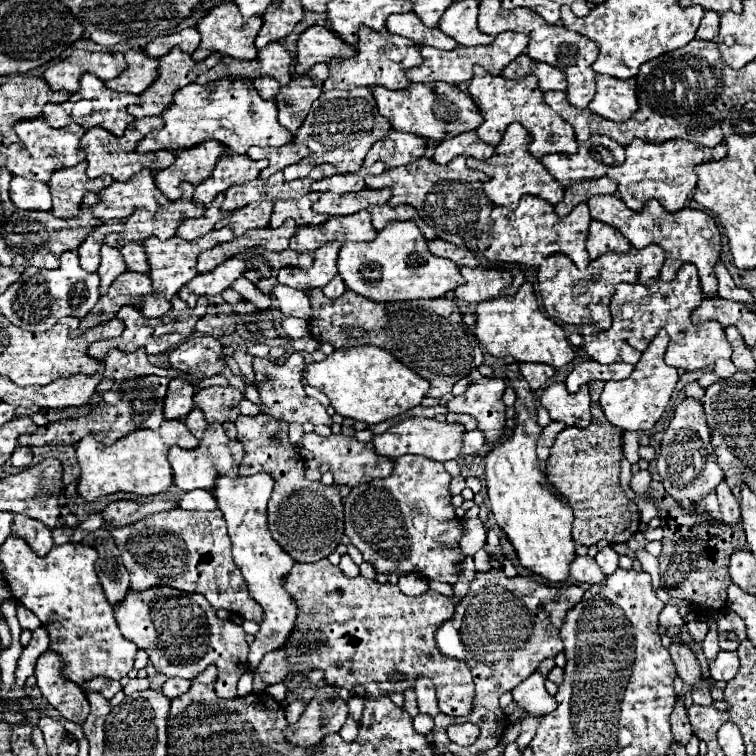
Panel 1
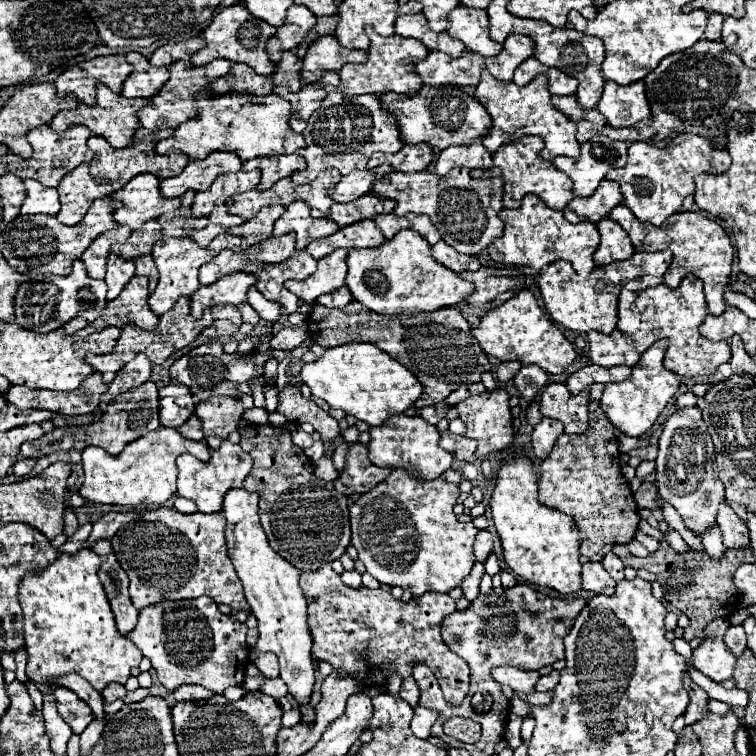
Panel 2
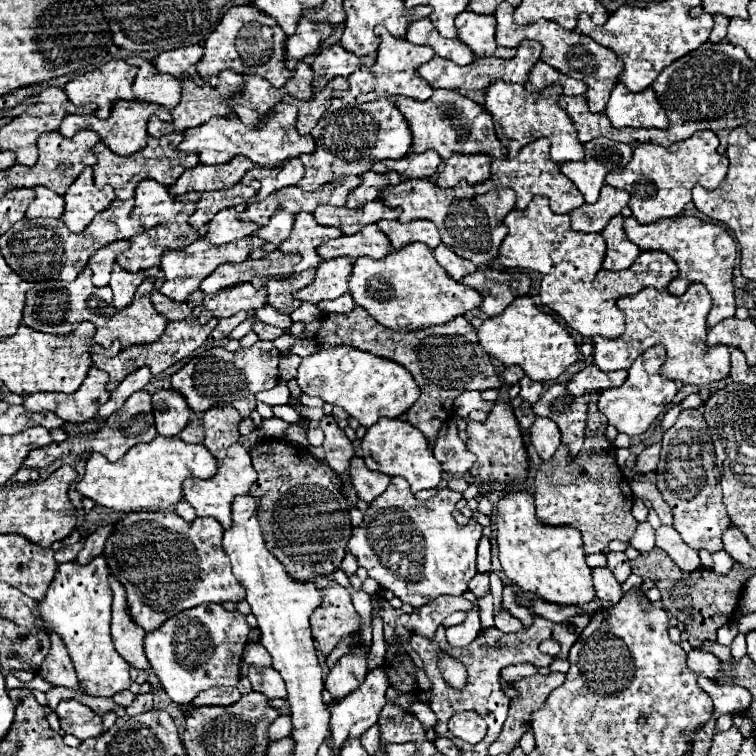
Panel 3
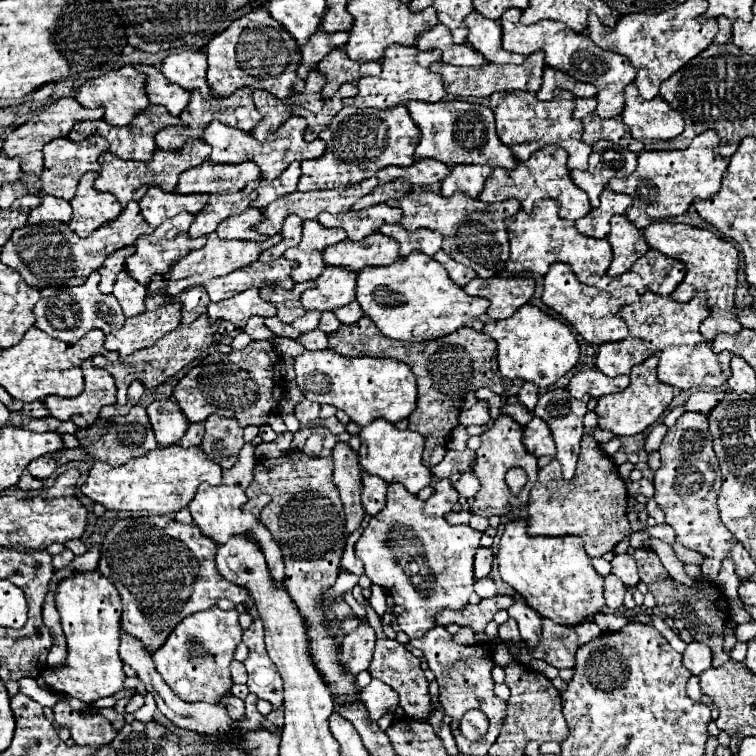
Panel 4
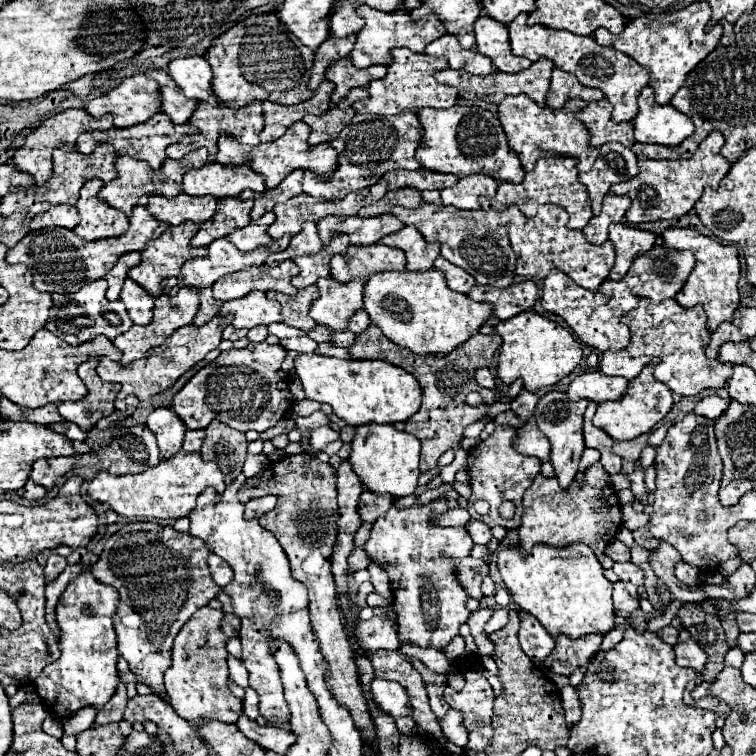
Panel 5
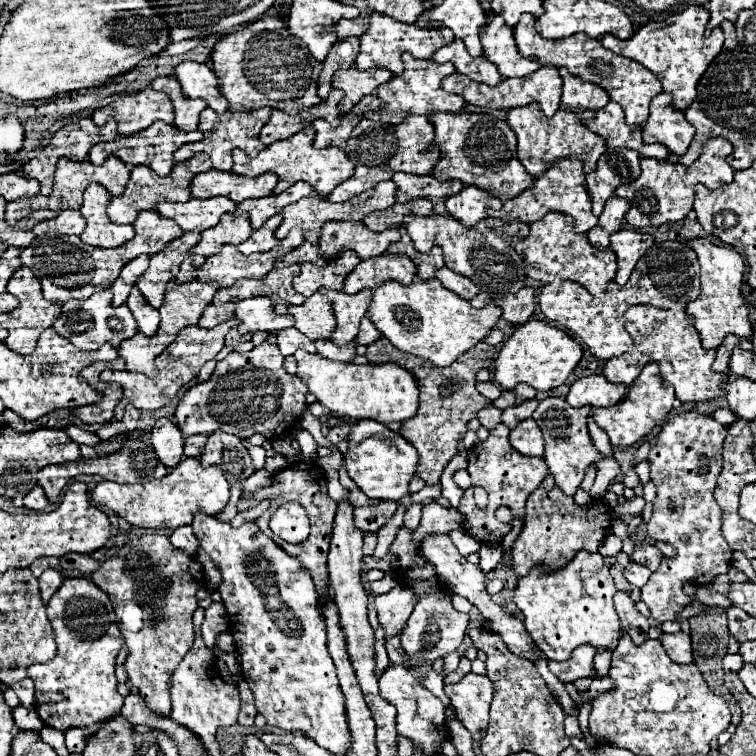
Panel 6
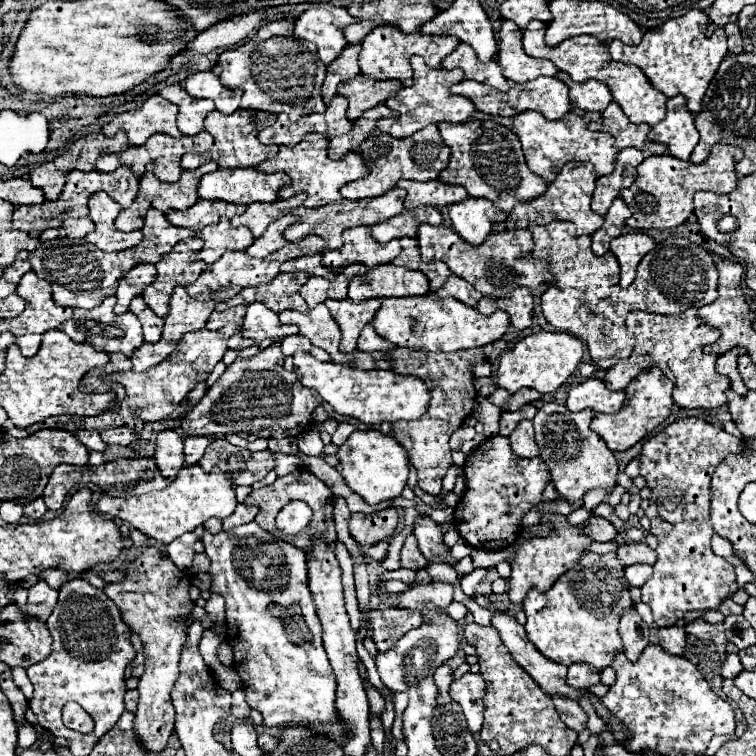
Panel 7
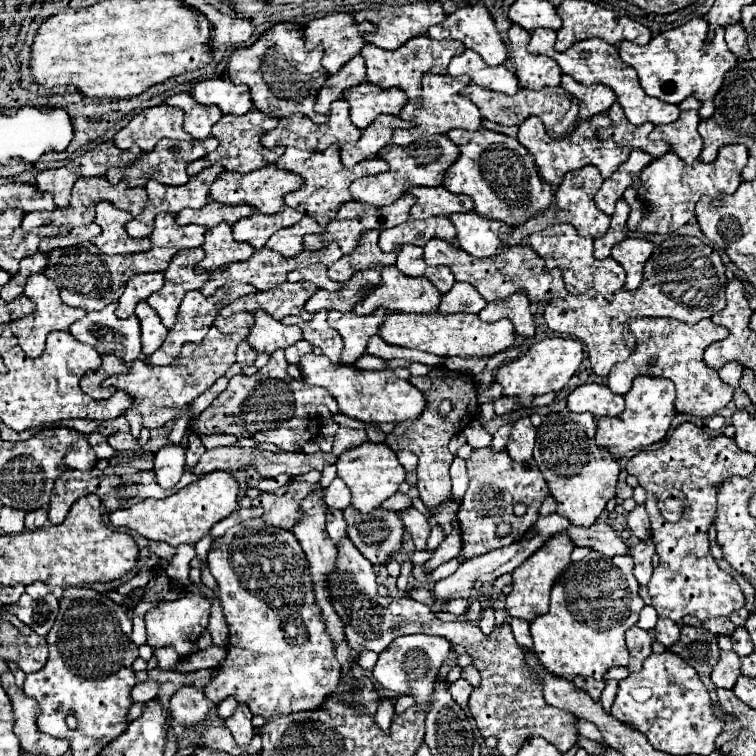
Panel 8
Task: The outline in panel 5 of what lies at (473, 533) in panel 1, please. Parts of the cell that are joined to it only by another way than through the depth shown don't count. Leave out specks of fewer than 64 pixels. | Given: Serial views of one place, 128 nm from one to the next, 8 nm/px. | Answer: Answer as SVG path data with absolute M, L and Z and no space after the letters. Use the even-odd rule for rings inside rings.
M468 556L466 560L460 562L460 568L456 568L456 572L460 572L460 584L468 588L468 596L482 600L480 584L482 584L482 578L488 576L488 562Z

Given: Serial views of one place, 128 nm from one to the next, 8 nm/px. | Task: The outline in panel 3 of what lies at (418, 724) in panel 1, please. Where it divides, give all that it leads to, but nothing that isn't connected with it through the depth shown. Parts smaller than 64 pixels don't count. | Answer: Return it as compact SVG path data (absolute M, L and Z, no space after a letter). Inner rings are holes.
M416 702L416 704L412 704L410 712L424 724L424 726L422 726L424 730L430 730L430 728L436 724L436 716L430 712L430 708L428 708L424 702Z

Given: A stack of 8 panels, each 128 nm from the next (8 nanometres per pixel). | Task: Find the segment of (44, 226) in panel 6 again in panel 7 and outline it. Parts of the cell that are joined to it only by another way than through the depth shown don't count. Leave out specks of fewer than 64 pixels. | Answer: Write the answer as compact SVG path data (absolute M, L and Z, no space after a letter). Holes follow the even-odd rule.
M66 218L60 228L50 228L40 234L40 242L54 240L54 238L84 238L88 232L94 230L94 224L90 218Z

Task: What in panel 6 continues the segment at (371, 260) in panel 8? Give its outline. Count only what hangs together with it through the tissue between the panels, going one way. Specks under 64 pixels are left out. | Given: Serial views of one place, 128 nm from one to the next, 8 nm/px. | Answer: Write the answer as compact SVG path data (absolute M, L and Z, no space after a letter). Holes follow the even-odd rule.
M326 222L320 234L320 254L332 258L352 248L364 260L384 254L388 244L396 240L400 240L398 226L390 226L384 232L372 232L364 222Z

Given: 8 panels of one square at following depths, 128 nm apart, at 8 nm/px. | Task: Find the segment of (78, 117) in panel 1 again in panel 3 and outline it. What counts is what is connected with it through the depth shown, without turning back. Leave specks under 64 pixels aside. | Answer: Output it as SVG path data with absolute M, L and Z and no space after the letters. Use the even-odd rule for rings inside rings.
M116 100L112 110L110 110L110 116L106 120L100 120L96 118L94 114L88 114L88 116L76 116L76 114L68 114L62 124L60 124L60 134L70 138L74 136L74 132L78 130L94 130L100 134L100 140L114 152L114 154L120 154L120 156L130 156L134 152L138 152L140 148L144 148L144 142L148 138L148 132L146 132L146 122L150 120L150 116L158 116L160 120L170 120L170 114L166 108L160 108L160 104L148 104L148 102L140 102L140 100Z

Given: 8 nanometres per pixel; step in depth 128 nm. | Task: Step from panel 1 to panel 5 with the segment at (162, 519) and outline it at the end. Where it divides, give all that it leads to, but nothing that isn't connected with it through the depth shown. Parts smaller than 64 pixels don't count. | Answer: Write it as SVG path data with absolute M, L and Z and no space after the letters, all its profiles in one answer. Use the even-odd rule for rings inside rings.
M130 522L106 538L98 562L90 566L90 572L96 580L114 586L120 592L120 606L114 616L118 652L128 660L130 670L136 674L138 682L150 686L154 692L164 692L162 676L170 664L172 642L180 628L198 608L206 606L222 592L222 588L210 576L208 556L210 550L204 540L192 536L190 532L178 532L168 524L162 526L156 522Z

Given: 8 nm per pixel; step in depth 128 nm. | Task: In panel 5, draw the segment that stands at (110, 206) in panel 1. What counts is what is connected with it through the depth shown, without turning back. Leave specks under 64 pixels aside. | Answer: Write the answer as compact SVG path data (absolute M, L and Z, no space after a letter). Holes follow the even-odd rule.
M154 194L148 198L146 208L158 222L176 226L190 220L190 222L202 224L214 216L216 198L214 196L188 196L188 194L166 198L166 196Z

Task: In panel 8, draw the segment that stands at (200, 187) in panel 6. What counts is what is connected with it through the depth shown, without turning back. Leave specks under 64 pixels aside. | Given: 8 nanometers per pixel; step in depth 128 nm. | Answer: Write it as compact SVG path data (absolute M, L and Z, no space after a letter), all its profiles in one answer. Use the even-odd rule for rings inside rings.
M266 166L266 168L260 168L256 172L248 172L248 174L238 174L238 172L224 170L212 182L210 198L220 202L220 204L230 204L230 206L248 204L248 206L258 208L262 214L276 214L284 206L284 194L288 194L292 190L298 190L302 184L304 184L302 178L296 176L294 172L280 170L280 168L274 168L274 166Z

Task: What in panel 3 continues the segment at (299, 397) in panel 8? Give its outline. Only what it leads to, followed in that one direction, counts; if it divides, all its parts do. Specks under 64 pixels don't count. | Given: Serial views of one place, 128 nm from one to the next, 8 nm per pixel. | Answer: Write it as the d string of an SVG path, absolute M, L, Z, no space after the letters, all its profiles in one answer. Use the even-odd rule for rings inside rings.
M258 340L254 346L246 350L240 348L236 352L228 352L220 346L214 346L202 356L190 358L172 376L172 386L186 398L188 406L194 412L204 412L212 406L232 404L242 416L250 416L250 412L256 408L254 394L260 390L270 390L278 384L278 360L280 352L272 342Z

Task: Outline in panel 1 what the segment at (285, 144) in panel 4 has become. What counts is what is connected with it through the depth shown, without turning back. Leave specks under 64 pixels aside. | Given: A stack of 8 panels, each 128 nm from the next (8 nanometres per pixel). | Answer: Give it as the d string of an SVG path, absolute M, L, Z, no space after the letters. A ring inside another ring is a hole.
M244 76L218 78L206 84L188 84L174 92L172 104L164 110L164 126L152 130L144 140L136 144L136 152L156 152L156 150L180 150L196 146L204 140L218 140L238 154L246 154L250 146L284 146L294 140L294 136L278 122L276 102L264 100L252 82Z

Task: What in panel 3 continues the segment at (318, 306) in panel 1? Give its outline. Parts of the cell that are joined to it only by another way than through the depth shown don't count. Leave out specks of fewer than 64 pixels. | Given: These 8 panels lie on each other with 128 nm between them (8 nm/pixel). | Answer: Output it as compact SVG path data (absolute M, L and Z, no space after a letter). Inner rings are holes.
M356 306L350 314L326 314L322 316L322 326L316 332L316 342L320 348L350 344L358 350L372 352L376 356L396 360L402 364L422 388L420 398L408 410L408 422L414 424L422 434L434 444L438 430L452 416L452 402L464 390L486 390L500 388L502 380L496 374L490 356L480 348L476 330L464 316L456 316L454 320L438 326L428 326L416 332L396 332L384 328L376 322L364 308Z

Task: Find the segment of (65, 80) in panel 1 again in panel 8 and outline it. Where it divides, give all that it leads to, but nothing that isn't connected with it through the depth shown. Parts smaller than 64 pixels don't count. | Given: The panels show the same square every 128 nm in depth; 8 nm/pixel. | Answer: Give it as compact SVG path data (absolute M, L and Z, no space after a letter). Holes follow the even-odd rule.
M168 104L146 108L140 114L132 116L130 122L116 132L114 144L122 150L136 144L142 152L150 152L162 138L192 140L182 130L182 116L184 112L180 108L172 108Z

